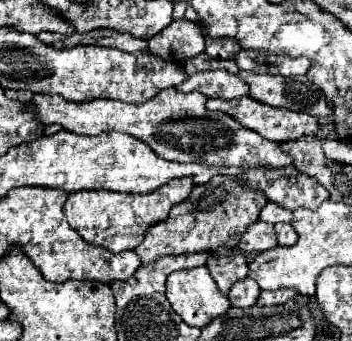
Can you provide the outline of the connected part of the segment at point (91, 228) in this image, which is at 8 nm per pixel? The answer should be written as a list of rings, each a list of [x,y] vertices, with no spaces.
[[[180,177],[168,185],[162,185],[162,189],[156,189],[150,195],[138,197],[126,193],[70,193],[64,203],[64,215],[80,237],[86,239],[86,243],[104,247],[110,253],[122,253],[138,247],[144,233],[158,221],[164,221],[170,213],[170,207],[184,201],[192,189],[192,177]]]

